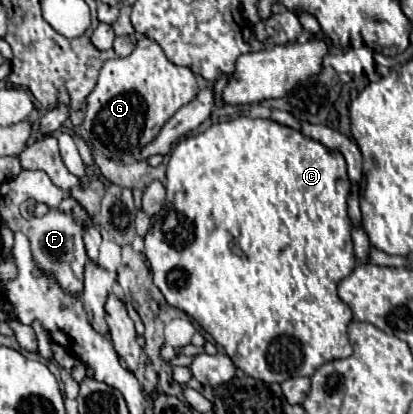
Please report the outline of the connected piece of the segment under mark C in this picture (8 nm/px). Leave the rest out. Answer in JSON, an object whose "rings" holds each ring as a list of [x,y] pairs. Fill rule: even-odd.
{"rings":[[[239,116],[229,122],[213,124],[205,132],[181,140],[171,152],[165,188],[167,202],[163,210],[153,218],[153,224],[145,234],[145,256],[153,270],[153,282],[171,306],[177,306],[179,310],[195,318],[203,326],[203,330],[207,330],[215,338],[215,342],[225,348],[227,356],[233,358],[239,370],[263,382],[285,382],[293,376],[311,376],[321,364],[347,358],[351,354],[347,326],[353,320],[353,314],[351,308],[337,296],[339,280],[349,276],[357,266],[357,256],[353,252],[351,240],[351,222],[347,216],[349,178],[341,152],[329,150],[321,142],[311,140],[299,130],[281,126],[275,120]]]}

